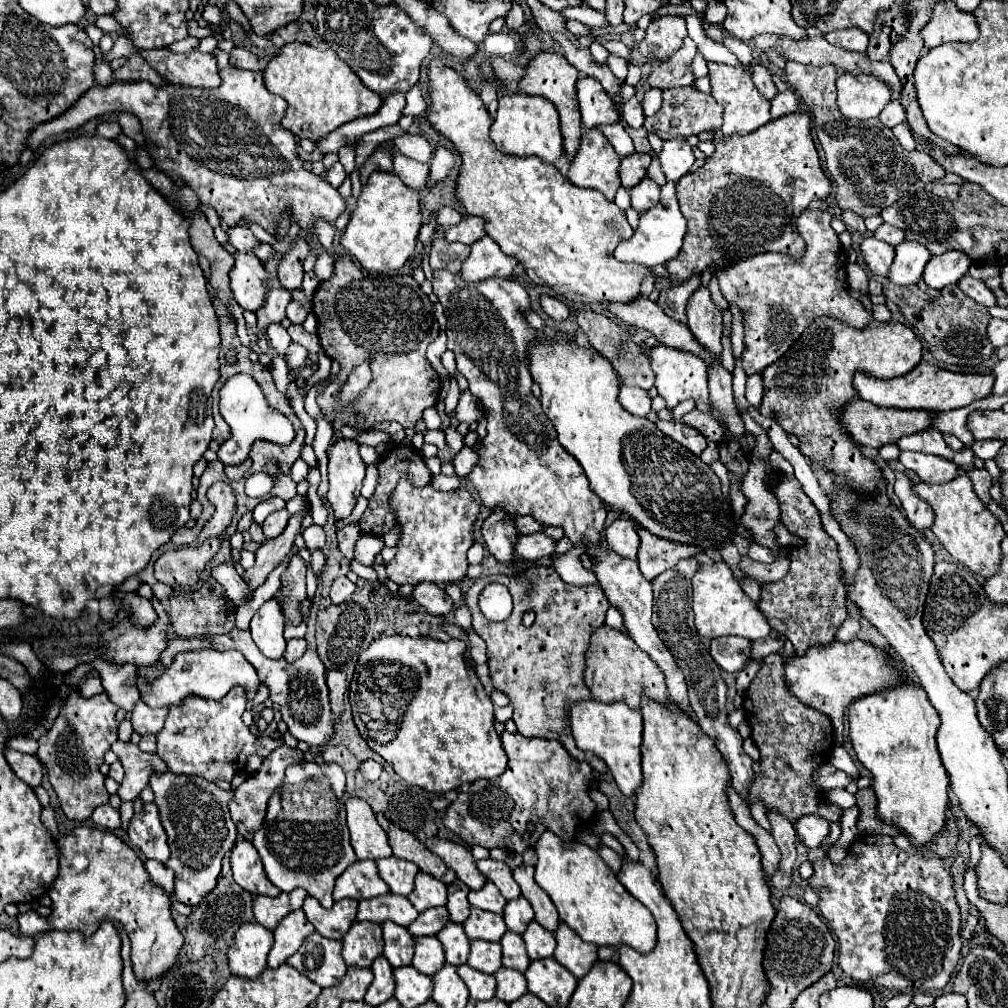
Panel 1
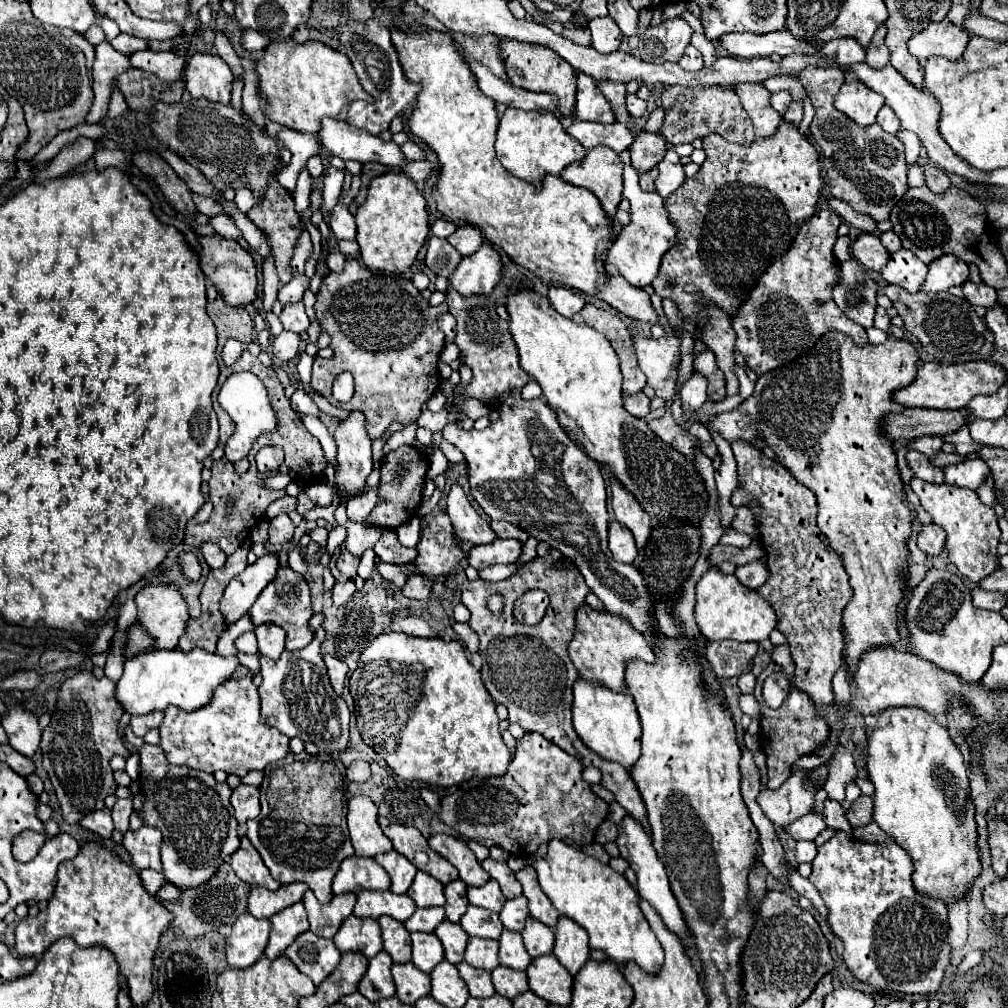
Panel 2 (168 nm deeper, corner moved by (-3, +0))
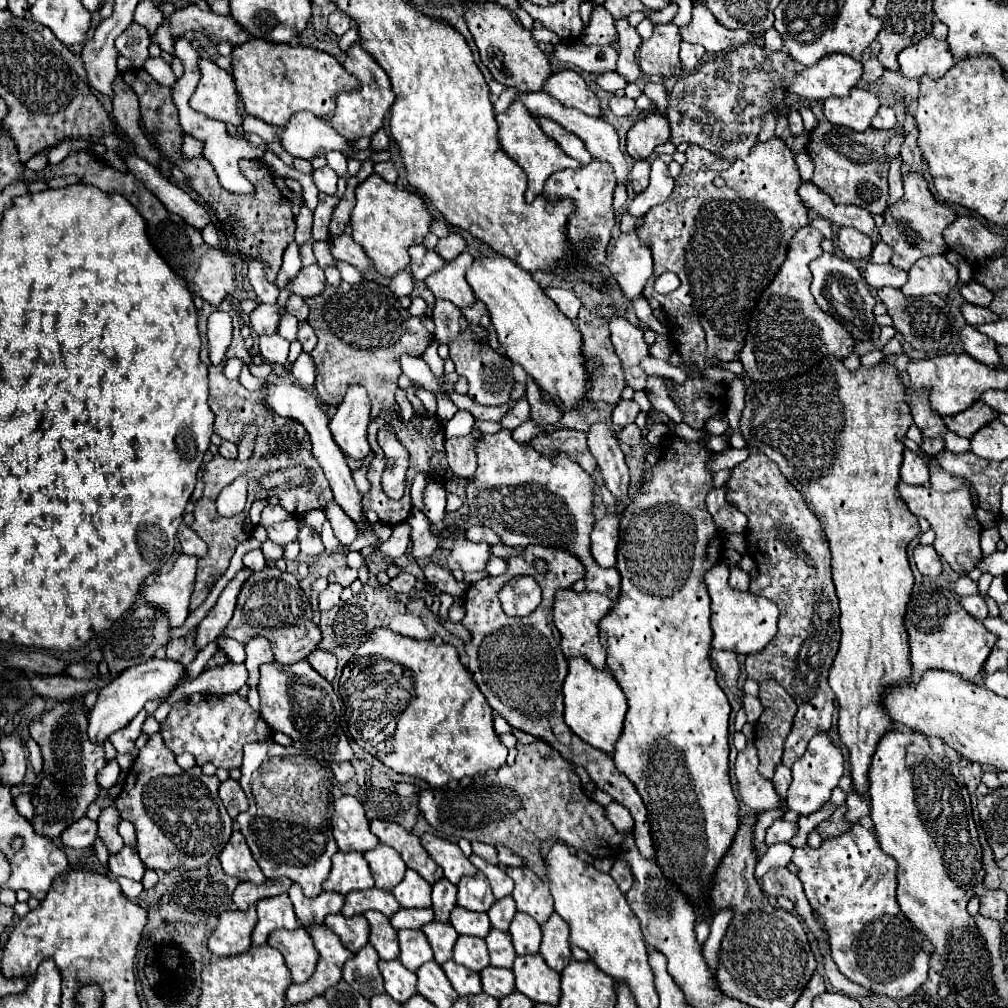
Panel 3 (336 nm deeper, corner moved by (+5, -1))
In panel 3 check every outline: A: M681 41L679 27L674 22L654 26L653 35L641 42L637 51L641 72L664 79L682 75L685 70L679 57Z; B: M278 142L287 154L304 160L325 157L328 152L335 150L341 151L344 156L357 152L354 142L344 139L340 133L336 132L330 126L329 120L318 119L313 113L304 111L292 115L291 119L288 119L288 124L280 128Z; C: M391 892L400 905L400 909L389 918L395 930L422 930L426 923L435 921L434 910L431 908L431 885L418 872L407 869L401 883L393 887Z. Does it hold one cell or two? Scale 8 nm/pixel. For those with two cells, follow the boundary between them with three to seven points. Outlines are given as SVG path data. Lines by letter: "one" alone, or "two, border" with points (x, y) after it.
A: one
B: one
C: two, border (400, 908), (415, 907), (430, 908)

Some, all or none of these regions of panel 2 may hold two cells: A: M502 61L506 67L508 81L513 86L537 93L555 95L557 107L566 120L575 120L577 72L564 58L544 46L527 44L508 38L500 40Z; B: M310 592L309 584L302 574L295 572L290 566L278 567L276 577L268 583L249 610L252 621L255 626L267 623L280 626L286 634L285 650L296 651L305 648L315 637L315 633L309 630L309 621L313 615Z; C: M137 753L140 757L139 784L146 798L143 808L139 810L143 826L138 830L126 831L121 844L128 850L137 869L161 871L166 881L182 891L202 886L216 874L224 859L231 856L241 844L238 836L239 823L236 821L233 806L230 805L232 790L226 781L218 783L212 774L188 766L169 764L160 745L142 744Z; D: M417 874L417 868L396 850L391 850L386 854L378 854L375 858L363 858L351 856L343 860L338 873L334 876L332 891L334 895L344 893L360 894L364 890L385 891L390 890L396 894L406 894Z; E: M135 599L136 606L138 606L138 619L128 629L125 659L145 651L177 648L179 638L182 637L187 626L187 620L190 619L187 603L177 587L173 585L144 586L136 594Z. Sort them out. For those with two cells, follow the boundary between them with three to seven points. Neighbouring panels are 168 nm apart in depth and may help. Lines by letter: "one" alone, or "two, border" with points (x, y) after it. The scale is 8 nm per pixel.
A: one
B: one
C: two, border (143, 825), (153, 825), (162, 834), (160, 849), (161, 871)
D: two, border (374, 858), (390, 880), (389, 889)
E: two, border (134, 625), (138, 625), (151, 638), (151, 643), (148, 646), (149, 650)

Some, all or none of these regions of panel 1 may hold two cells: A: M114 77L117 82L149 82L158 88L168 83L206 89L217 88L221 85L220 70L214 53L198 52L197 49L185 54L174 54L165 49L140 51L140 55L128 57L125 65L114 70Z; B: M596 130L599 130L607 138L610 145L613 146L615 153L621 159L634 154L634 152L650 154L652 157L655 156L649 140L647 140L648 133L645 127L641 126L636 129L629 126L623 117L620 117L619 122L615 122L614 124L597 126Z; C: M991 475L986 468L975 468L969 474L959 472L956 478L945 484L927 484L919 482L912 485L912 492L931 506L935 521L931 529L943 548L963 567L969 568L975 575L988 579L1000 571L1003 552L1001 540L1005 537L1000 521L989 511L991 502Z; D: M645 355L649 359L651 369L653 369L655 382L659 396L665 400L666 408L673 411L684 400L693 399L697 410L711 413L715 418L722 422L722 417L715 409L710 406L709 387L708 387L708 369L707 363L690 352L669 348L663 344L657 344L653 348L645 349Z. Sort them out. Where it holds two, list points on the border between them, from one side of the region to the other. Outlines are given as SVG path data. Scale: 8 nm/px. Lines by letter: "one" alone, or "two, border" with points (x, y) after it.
A: two, border (139, 55), (154, 69), (167, 83)
B: two, border (619, 122), (630, 137), (635, 151)
C: two, border (967, 474), (971, 482), (972, 491), (986, 507)
D: one

